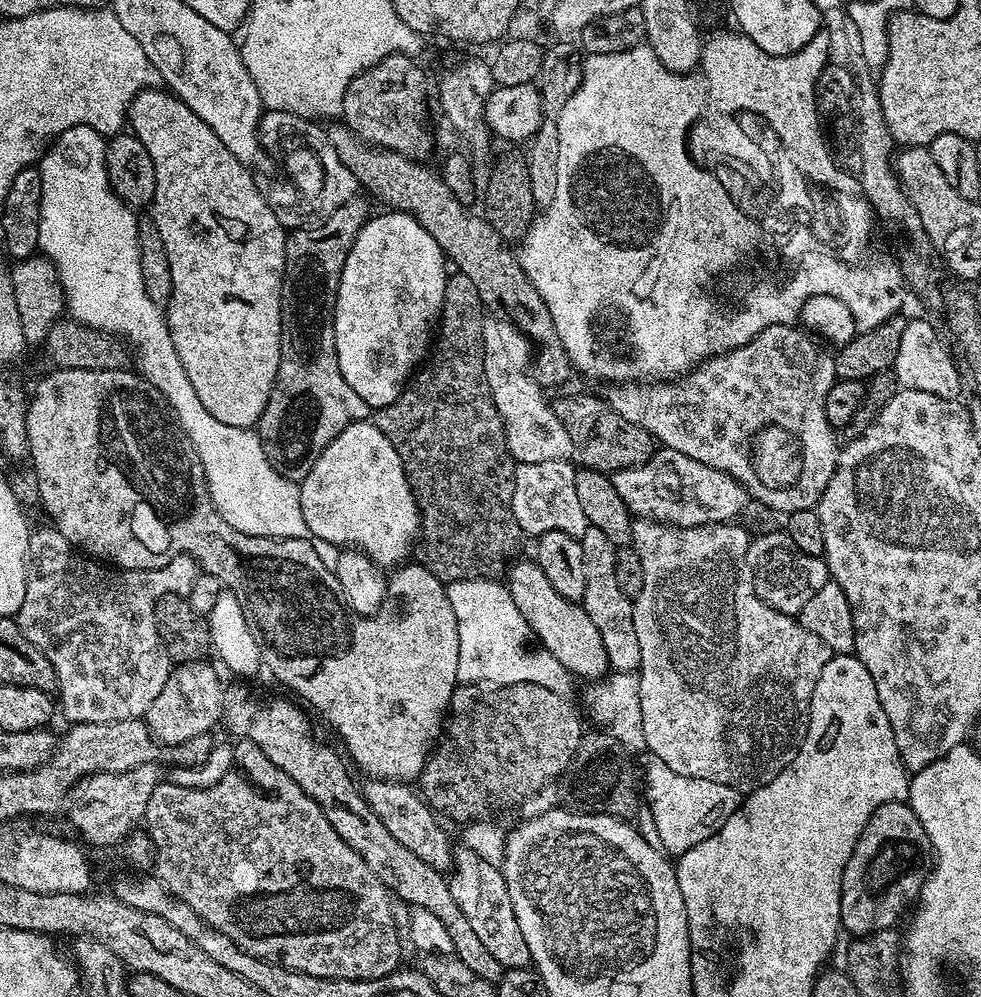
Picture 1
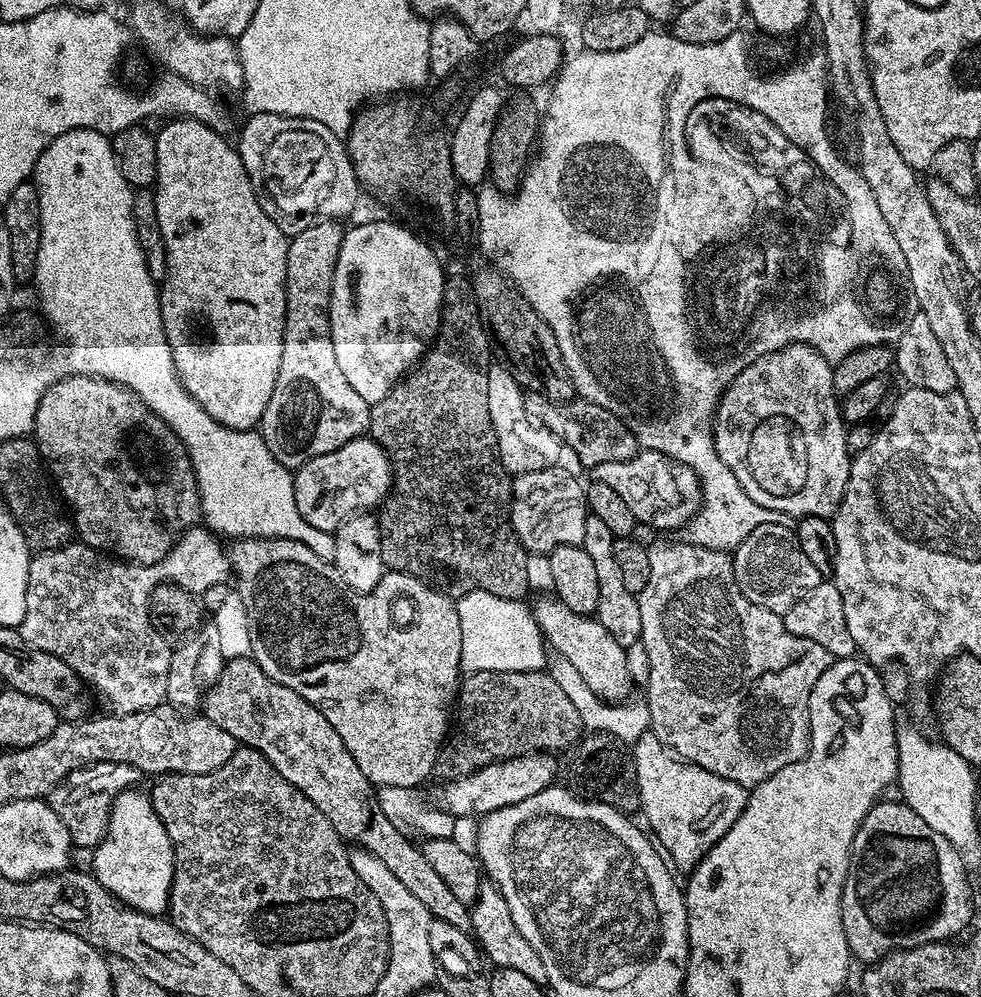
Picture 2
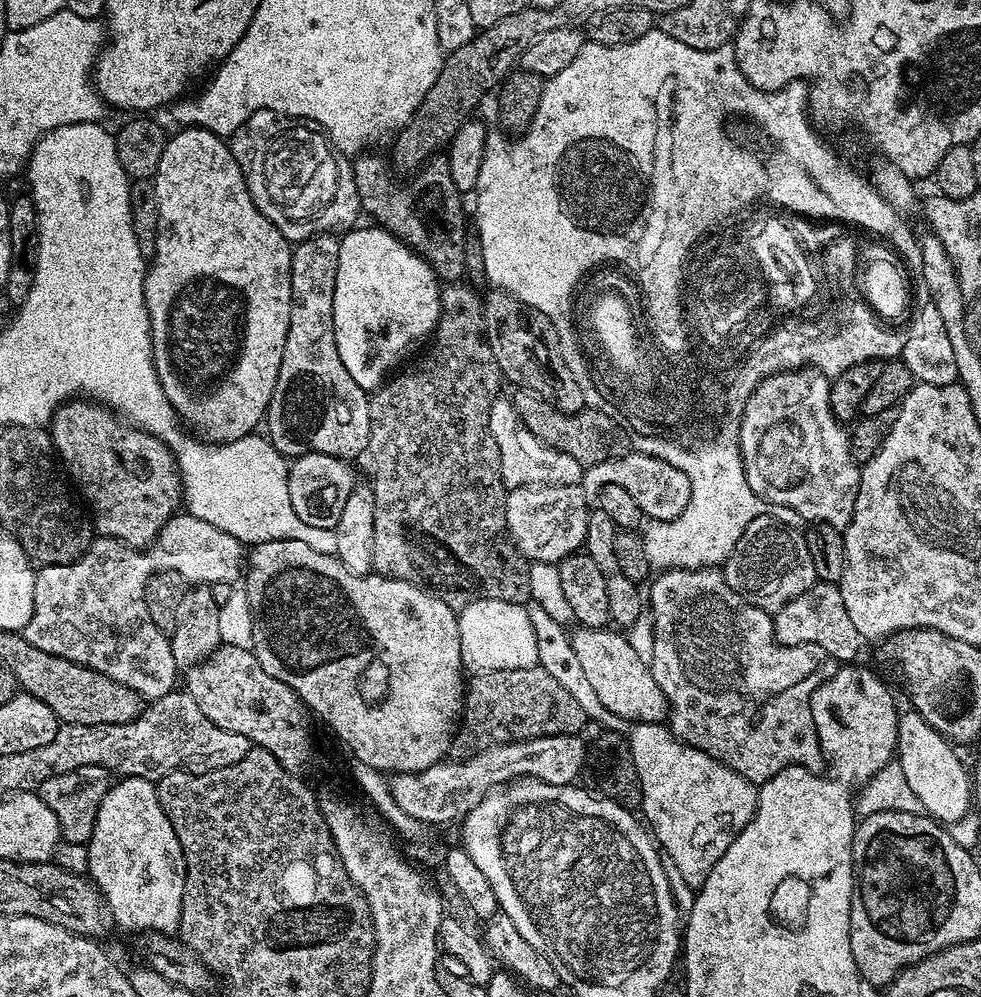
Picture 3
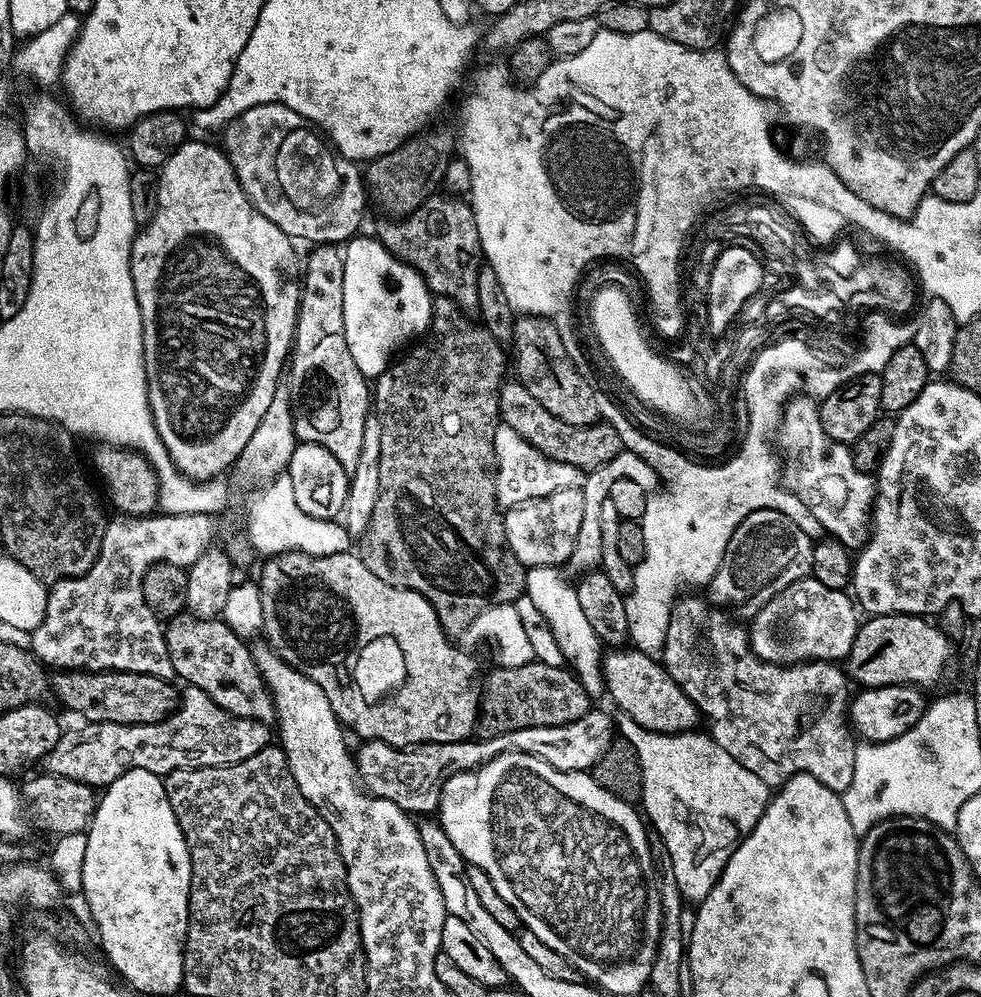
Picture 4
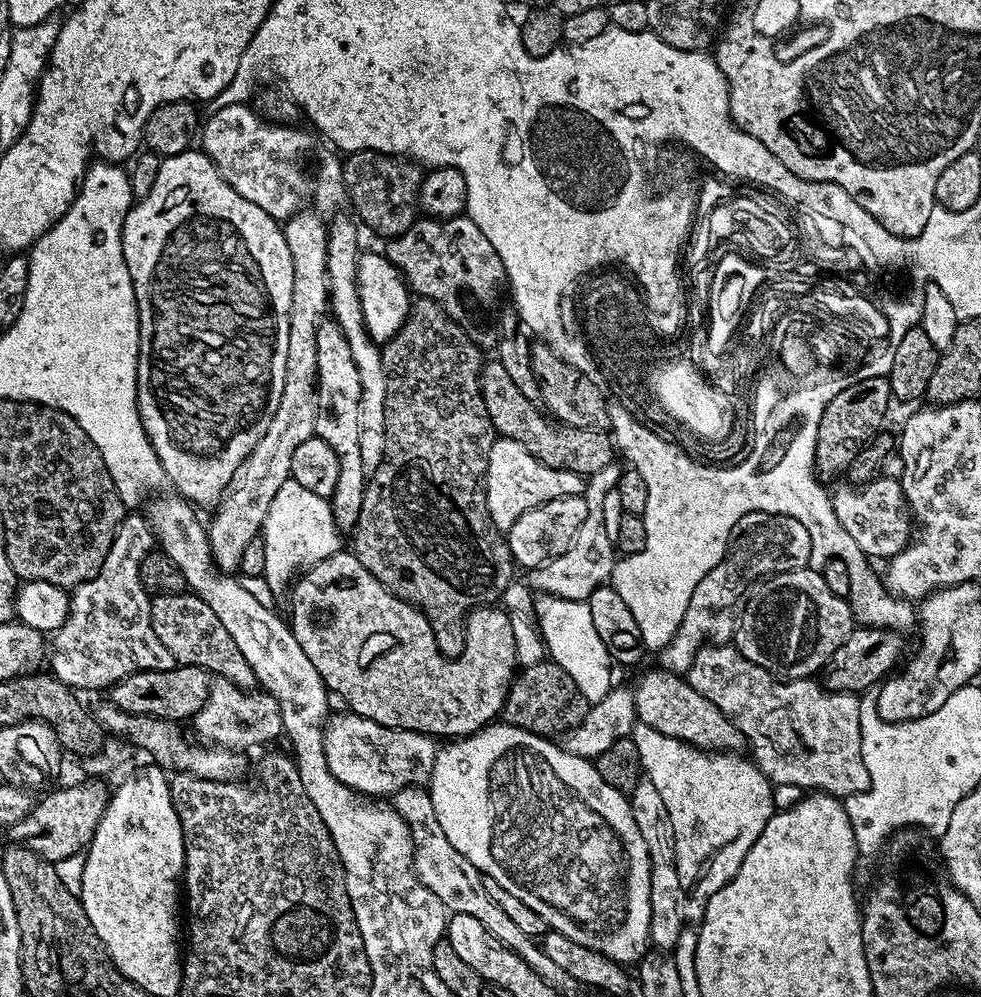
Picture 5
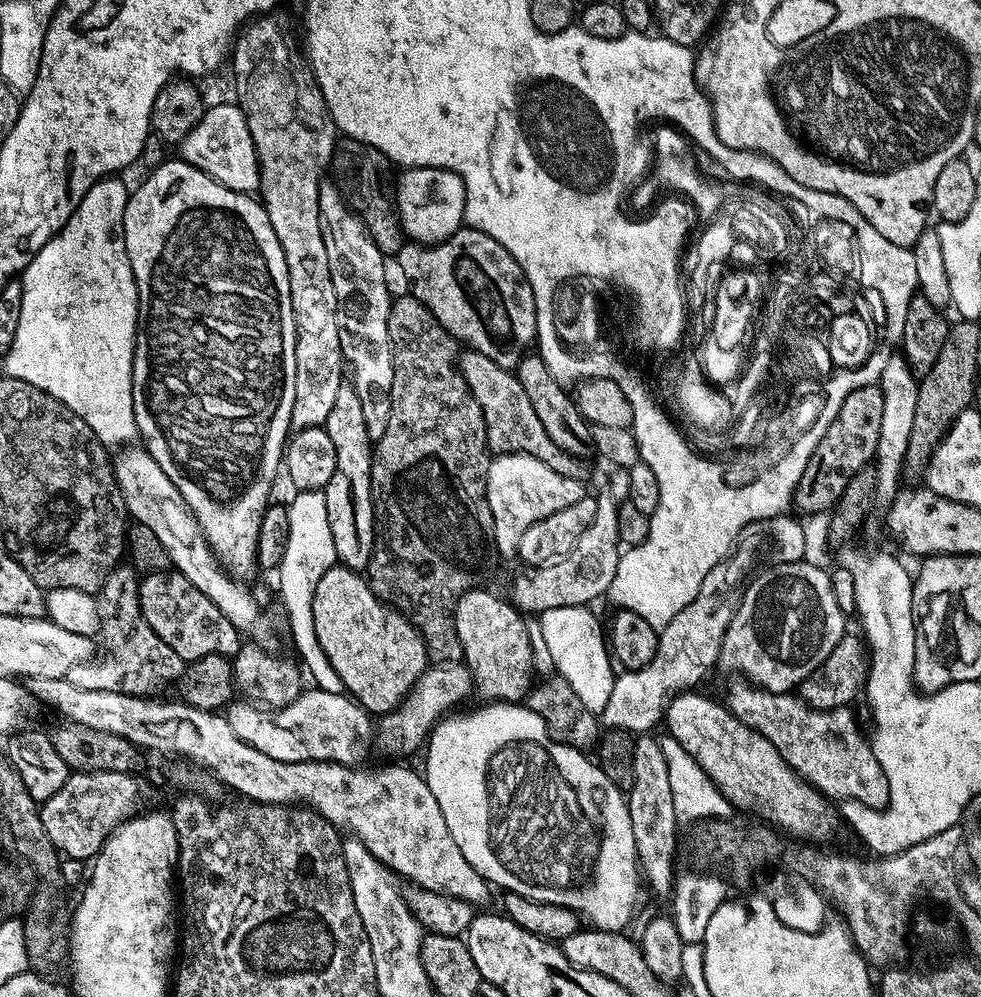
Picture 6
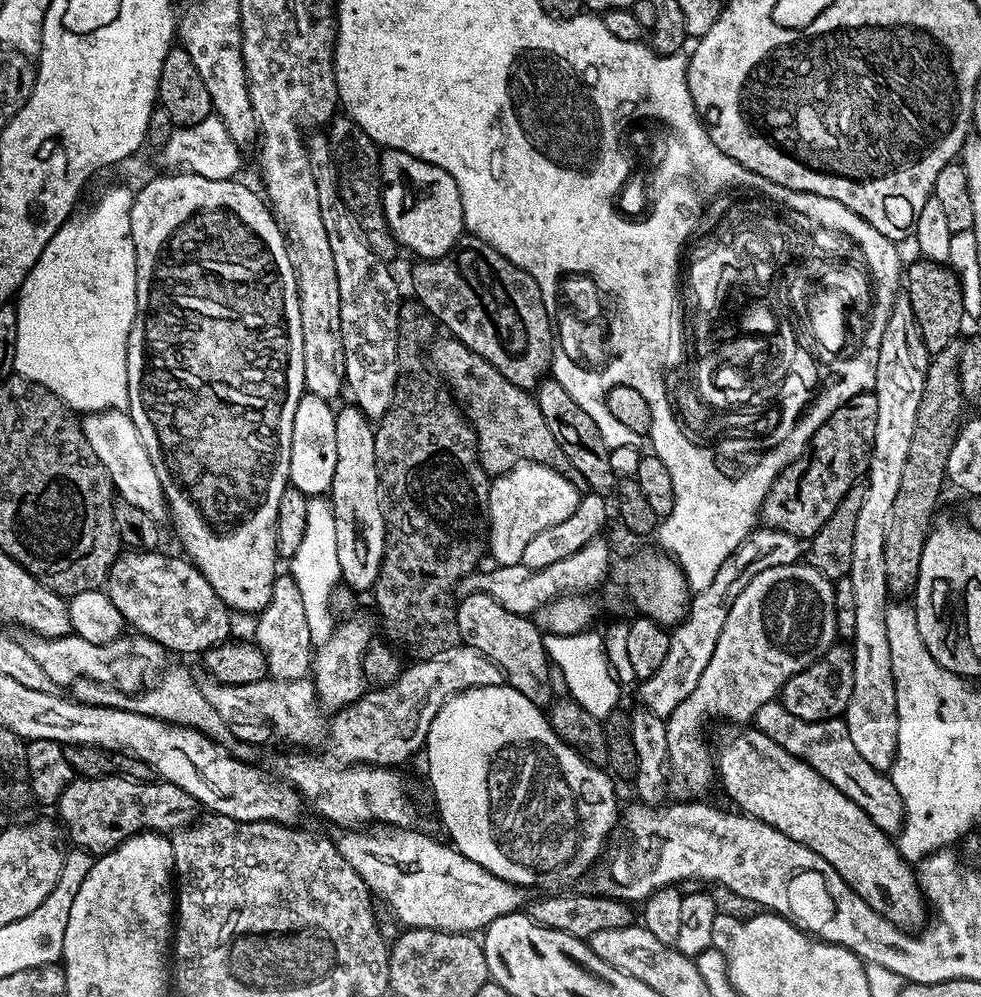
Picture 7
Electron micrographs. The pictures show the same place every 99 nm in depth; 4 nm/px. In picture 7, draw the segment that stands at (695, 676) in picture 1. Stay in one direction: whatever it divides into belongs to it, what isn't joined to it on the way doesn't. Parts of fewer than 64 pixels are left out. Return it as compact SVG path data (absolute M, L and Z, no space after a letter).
M774 699L758 710L754 726L759 732L766 734L766 738L774 738L774 742L778 742L782 750L790 750L794 758L818 770L818 774L822 774L826 782L838 786L838 790L842 790L846 798L858 802L858 806L862 806L862 810L866 810L868 817L884 832L896 834L903 828L902 794L898 794L891 775L870 766L870 763L858 754L843 719L803 721L790 714L779 699Z

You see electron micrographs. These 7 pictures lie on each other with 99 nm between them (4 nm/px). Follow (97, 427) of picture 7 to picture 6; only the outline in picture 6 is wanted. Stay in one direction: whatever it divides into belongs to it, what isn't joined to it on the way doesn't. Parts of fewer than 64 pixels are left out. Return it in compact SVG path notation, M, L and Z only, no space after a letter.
M124 446L114 456L114 471L116 484L124 498L124 504L128 507L129 517L135 523L142 526L150 526L154 530L158 542L166 550L166 554L172 559L172 568L181 572L226 618L234 625L237 632L245 637L252 638L255 632L264 628L264 616L260 613L260 604L252 597L252 592L247 588L247 583L241 582L231 572L220 565L220 559L212 552L212 545L204 538L204 532L200 523L194 518L194 514L186 506L182 494L178 494L178 486L166 478L166 470L154 462L147 448L143 446Z

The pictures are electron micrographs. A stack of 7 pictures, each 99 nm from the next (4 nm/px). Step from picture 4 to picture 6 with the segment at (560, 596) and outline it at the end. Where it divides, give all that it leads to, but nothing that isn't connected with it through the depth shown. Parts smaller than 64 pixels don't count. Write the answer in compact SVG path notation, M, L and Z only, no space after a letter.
M554 606L554 610L539 613L538 619L542 626L542 638L546 642L546 647L550 650L550 658L554 658L555 675L566 678L566 682L570 682L570 686L578 695L578 698L581 699L582 704L598 716L604 712L610 700L617 673L612 672L614 660L610 655L610 644L606 639L605 625L604 628L600 625L599 618L591 612L592 610L588 606Z

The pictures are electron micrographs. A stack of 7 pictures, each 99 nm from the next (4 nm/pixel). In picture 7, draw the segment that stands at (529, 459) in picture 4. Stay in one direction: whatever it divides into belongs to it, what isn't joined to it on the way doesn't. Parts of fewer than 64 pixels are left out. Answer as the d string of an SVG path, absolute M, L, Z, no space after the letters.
M519 464L495 477L488 485L488 546L497 565L521 563L528 545L549 526L558 526L578 510L581 489L545 464Z

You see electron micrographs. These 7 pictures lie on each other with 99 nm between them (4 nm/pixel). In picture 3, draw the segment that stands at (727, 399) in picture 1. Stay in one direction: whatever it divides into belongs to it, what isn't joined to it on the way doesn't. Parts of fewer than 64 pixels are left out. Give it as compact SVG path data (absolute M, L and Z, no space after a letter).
M807 367L786 372L776 372L773 376L767 376L752 391L750 398L744 404L744 412L740 416L740 456L744 459L744 473L748 479L750 490L754 490L754 494L758 494L763 500L768 501L769 505L781 504L798 514L802 514L805 522L829 524L843 530L848 527L850 518L854 514L854 502L858 494L858 486L860 485L860 468L853 462L851 456L848 455L849 433L846 431L845 425L837 420L830 410L829 383L829 377L824 376L818 371L809 370Z

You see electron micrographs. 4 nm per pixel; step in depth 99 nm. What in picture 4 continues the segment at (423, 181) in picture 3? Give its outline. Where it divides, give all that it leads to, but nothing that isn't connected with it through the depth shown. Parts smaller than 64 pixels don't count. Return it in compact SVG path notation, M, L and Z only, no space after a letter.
M433 194L418 210L408 216L399 218L384 218L384 221L374 229L376 239L381 240L396 255L401 265L415 268L416 274L424 280L424 286L433 297L450 298L465 312L472 314L478 309L478 270L482 263L480 239L476 229L476 219L472 213L472 205L467 199L457 198L451 194Z

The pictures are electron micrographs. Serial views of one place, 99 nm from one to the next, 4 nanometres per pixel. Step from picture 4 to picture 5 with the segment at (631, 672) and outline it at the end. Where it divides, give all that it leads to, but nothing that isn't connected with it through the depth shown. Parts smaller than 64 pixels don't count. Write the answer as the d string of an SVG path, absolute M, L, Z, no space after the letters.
M655 670L648 672L637 684L634 684L636 697L637 721L654 730L658 734L666 734L670 738L678 738L682 742L705 750L740 750L745 747L744 735L736 729L734 722L710 702L710 698L702 698L694 686L690 686L683 675L675 672Z

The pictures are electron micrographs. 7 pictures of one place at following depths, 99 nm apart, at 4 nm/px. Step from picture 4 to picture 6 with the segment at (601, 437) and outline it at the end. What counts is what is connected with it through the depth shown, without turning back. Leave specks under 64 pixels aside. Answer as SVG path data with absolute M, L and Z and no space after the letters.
M464 350L459 353L458 367L462 378L470 386L470 390L474 394L478 406L482 406L482 414L486 422L486 438L488 439L489 453L502 456L511 452L530 454L534 458L546 462L546 466L550 466L550 470L558 470L558 474L562 474L562 478L574 478L575 480L582 481L589 479L588 468L584 465L587 463L581 457L572 456L566 450L562 450L562 446L558 446L558 442L554 442L554 438L550 438L550 434L546 434L546 429L542 427L542 422L539 420L534 406L530 403L530 398L526 395L526 390L522 390L522 382L518 382L515 371L498 366L498 362L486 358L486 354L471 350Z

